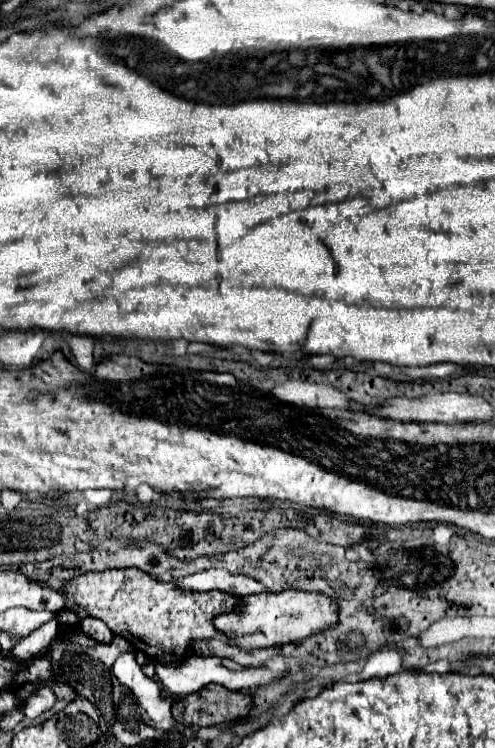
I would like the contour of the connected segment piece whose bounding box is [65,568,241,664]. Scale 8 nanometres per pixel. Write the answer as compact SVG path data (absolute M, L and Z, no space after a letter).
M139 568L87 572L67 582L65 592L93 618L103 620L115 636L125 638L143 652L153 664L179 664L193 652L193 642L221 638L221 632L213 626L213 618L237 610L241 602L239 596L227 592L183 590L175 580L161 582Z

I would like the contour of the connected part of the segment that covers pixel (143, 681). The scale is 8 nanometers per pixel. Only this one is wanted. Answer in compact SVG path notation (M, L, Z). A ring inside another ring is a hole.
M135 648L123 652L113 664L113 674L119 678L123 686L127 686L133 692L133 696L145 708L147 716L155 724L159 724L161 720L171 716L171 706L175 696L161 696L159 684L141 672L141 666L135 660L135 652L137 652Z

